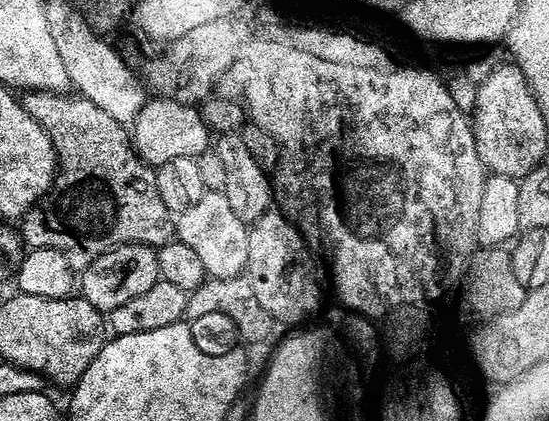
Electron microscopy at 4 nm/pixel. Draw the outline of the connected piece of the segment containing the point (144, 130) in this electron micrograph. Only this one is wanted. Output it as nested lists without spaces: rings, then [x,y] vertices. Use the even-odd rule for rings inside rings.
[[[161,97],[147,98],[132,120],[128,139],[135,156],[139,155],[151,168],[167,166],[171,161],[190,161],[201,156],[212,135],[201,122],[197,108]],[[135,151],[135,152],[134,152]]]

